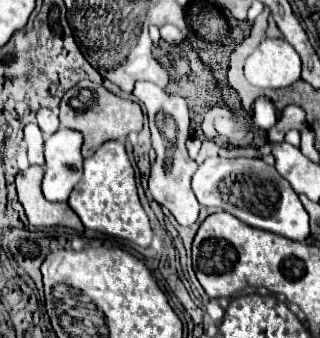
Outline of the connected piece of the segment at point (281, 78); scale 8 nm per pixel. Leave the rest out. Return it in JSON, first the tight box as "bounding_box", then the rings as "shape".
{"bounding_box":[245,38,299,88],"shape":[[[265,38],[245,62],[245,76],[259,88],[285,88],[299,80],[299,54],[283,38]]]}

